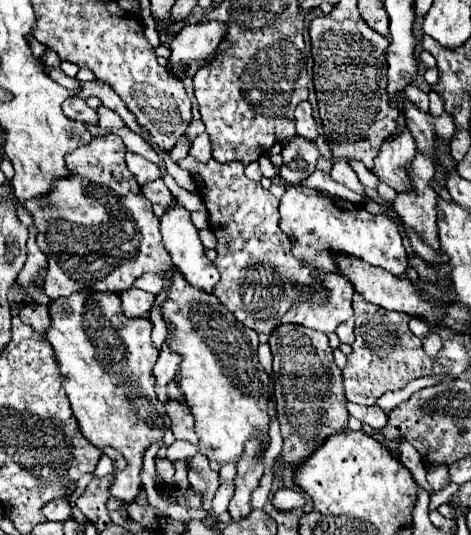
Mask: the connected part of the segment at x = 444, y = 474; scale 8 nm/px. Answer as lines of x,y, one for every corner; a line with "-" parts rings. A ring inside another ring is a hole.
429,466
427,468
427,480
431,484
431,488
437,492
437,490
443,490
447,484
449,484
449,472
447,472
447,466

